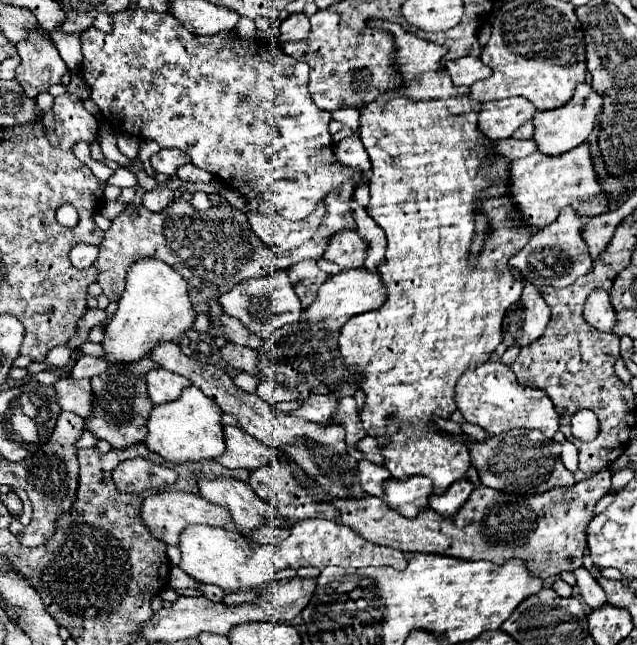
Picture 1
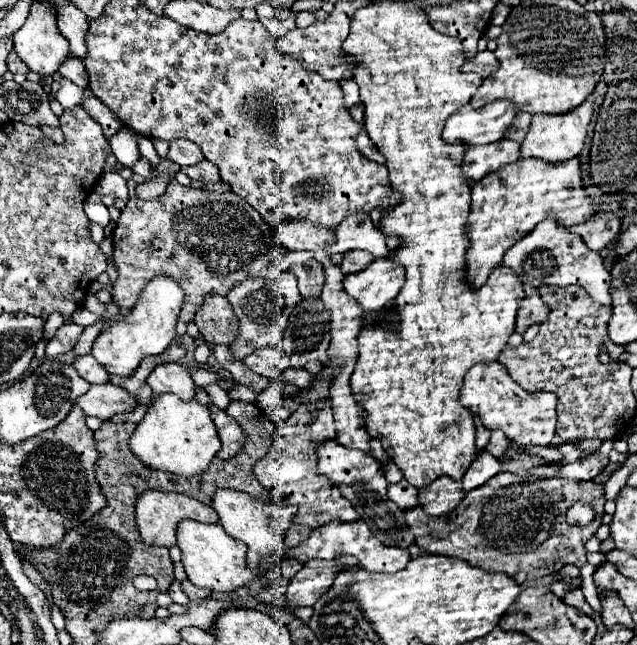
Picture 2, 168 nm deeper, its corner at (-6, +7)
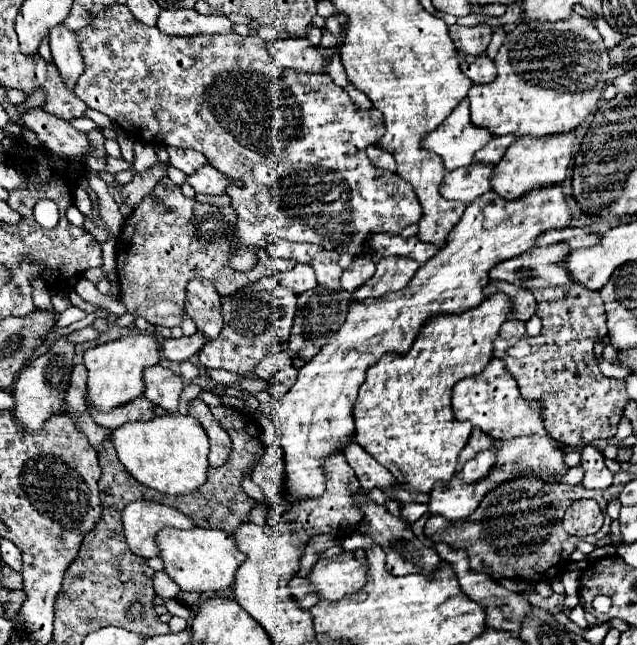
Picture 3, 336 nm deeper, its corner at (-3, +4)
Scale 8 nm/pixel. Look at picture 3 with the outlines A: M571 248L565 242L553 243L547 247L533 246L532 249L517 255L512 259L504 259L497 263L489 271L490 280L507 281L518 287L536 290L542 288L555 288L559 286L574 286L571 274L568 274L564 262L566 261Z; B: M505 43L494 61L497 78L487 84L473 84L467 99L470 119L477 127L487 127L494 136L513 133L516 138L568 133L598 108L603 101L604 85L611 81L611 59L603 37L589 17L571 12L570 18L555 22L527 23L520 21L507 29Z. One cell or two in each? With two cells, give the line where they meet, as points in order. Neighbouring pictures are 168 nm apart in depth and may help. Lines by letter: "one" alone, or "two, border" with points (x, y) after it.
A: one
B: one

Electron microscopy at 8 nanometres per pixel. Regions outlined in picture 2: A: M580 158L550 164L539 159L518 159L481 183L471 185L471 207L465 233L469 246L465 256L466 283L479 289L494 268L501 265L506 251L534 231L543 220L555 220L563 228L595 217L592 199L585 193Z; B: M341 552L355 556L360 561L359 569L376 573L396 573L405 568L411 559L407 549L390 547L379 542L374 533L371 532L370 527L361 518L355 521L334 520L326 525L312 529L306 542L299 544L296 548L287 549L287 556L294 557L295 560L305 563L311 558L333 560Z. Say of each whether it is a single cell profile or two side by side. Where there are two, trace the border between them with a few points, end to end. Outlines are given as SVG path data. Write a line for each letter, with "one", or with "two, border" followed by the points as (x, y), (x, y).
A: one
B: one

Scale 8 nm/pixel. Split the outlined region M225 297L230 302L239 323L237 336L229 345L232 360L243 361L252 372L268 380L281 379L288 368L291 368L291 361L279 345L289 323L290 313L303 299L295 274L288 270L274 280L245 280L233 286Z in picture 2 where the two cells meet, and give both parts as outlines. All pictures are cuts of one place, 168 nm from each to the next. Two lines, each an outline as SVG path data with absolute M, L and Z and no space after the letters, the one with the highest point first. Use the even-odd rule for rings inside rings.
M284 271L274 280L249 279L233 286L225 296L238 318L239 330L230 343L232 360L244 361L250 353L267 347L279 347L290 313L301 302L297 279L292 272Z
M279 347L258 349L250 353L243 363L255 374L271 381L281 379L288 368L291 368L290 358Z

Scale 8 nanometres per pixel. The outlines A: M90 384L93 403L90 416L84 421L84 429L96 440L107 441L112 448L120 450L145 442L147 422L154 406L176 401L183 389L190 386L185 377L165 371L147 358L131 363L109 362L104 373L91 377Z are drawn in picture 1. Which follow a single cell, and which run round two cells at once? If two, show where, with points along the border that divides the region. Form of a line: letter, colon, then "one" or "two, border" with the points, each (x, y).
A: two, border (158, 368), (153, 368), (145, 377), (146, 394), (155, 404)

